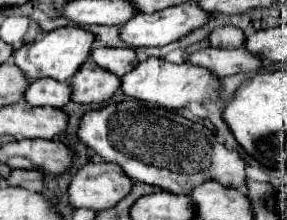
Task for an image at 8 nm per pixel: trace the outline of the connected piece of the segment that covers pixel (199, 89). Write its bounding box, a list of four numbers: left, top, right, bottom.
[120,58,220,108]

